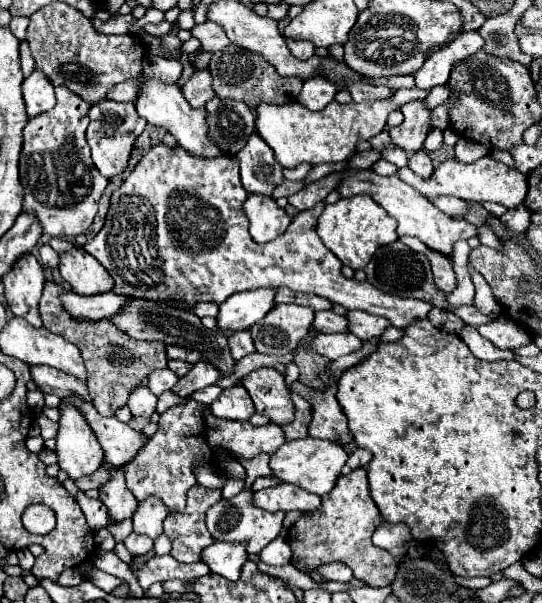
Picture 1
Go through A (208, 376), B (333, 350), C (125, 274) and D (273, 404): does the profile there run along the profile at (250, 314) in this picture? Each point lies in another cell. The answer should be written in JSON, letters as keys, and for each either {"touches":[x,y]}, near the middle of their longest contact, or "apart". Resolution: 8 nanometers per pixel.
{"A":"apart","B":"apart","C":{"touches":[247,289]},"D":"apart"}

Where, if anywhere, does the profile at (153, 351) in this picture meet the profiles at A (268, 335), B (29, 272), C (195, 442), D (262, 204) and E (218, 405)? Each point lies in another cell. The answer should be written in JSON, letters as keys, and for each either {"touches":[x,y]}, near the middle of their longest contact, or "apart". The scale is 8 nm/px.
{"A":"apart","B":{"touches":[38,304]},"C":"apart","D":"apart","E":"apart"}

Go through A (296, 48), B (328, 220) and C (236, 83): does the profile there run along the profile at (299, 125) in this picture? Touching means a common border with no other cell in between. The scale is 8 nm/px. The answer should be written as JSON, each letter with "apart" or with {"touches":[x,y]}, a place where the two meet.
{"A":"apart","B":"apart","C":{"touches":[274,103]}}

